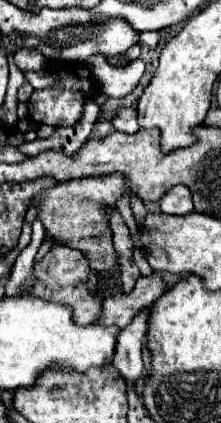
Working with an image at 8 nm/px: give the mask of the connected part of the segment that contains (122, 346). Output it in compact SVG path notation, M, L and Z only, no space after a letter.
M147 309L139 313L133 323L123 327L117 337L113 365L129 385L143 381L145 377L143 361L141 361L141 343L143 343L145 329L147 329Z

